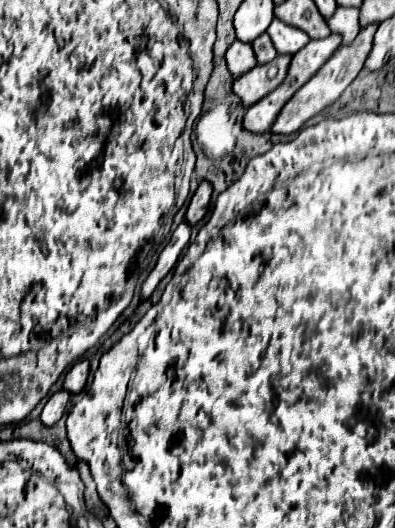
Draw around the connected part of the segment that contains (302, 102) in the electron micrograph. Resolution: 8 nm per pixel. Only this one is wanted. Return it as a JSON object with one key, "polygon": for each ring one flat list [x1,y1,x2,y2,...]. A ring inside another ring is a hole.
{"polygon":[[368,24,366,28,360,30,360,34,356,36,356,40,348,46,342,44,342,48,338,48,338,52,334,52,334,56,288,100,288,104,280,110,278,120,272,126,272,132,280,132,280,134,292,134,298,128,304,126,306,120,310,120,312,116,316,116,322,108,330,106,344,90,346,86,358,76,358,72,364,68,364,62,368,58,368,52,372,48,372,38,376,32,378,24]]}

